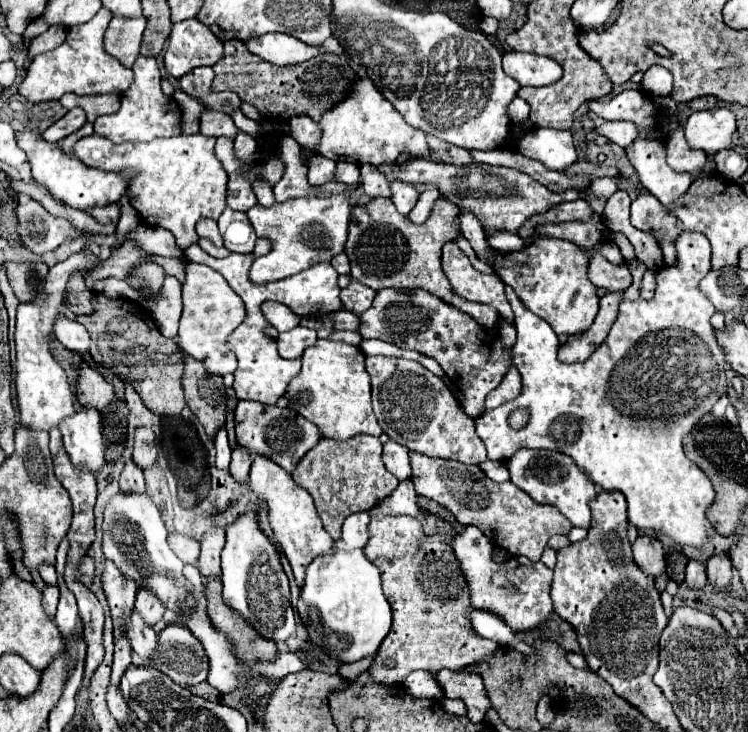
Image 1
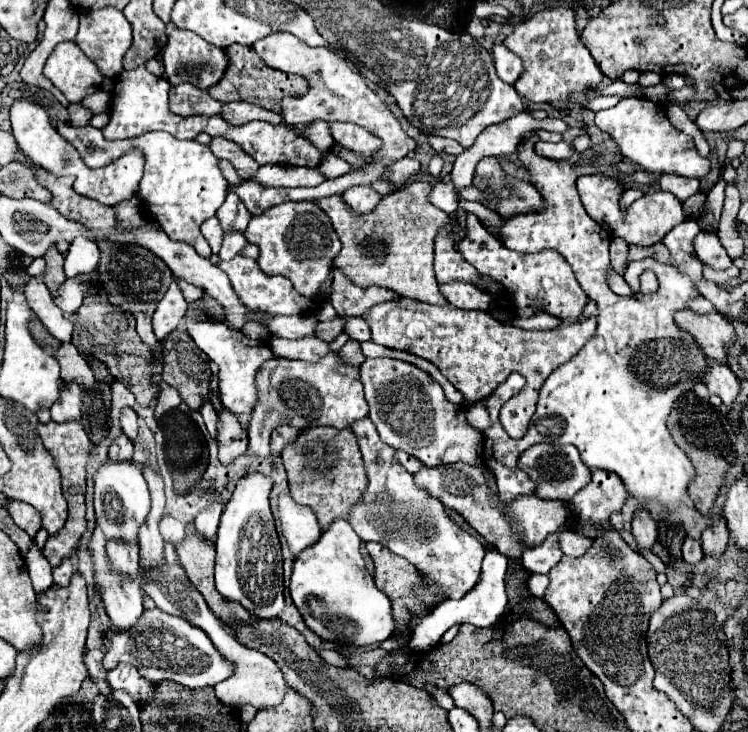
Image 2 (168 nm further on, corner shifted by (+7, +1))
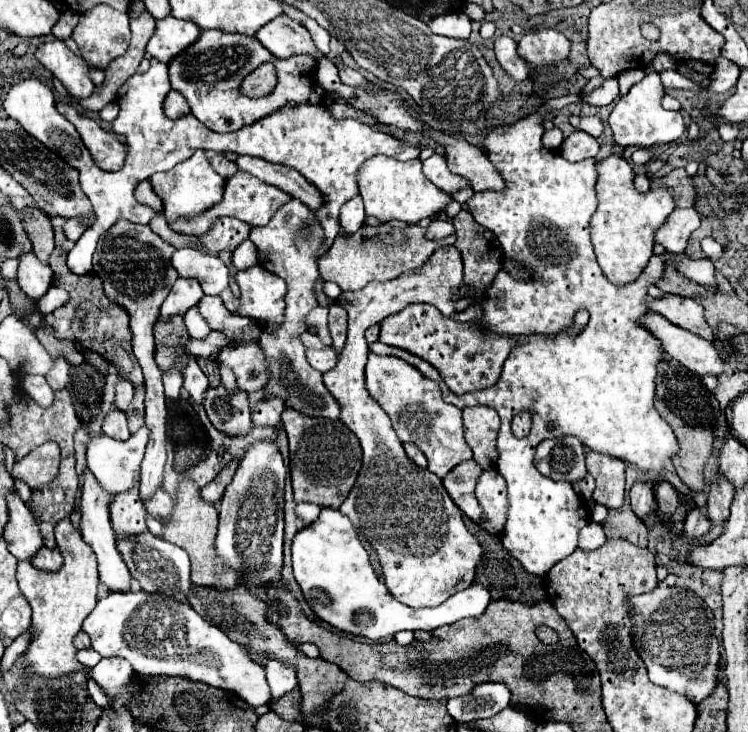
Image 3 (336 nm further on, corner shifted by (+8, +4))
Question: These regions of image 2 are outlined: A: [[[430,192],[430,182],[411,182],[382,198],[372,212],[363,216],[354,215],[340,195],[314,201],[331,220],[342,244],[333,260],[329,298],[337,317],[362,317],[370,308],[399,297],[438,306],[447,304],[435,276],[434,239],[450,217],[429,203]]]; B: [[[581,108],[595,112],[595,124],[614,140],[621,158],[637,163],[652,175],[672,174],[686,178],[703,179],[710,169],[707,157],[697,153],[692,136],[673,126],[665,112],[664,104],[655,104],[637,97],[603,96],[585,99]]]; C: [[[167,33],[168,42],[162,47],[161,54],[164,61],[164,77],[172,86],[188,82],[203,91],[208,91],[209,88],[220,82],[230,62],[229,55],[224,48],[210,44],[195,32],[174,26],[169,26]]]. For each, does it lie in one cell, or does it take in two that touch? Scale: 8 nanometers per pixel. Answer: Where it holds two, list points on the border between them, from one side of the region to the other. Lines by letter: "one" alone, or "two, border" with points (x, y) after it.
A: two, border (333, 269), (341, 271), (359, 287), (380, 285), (392, 289), (399, 296)
B: two, border (623, 99), (619, 100), (612, 107), (600, 109), (595, 113)
C: one

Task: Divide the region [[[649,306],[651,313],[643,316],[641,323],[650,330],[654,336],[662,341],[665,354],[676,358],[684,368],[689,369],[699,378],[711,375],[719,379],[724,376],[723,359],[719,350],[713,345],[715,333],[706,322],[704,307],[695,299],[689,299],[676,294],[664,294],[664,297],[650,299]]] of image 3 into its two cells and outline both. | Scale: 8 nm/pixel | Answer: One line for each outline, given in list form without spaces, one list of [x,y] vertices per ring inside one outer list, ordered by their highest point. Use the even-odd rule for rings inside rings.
[[[664,294],[664,297],[649,300],[650,311],[659,313],[674,325],[686,329],[693,335],[708,341],[715,340],[715,333],[706,322],[704,307],[695,299],[676,294]]]
[[[648,313],[641,323],[662,341],[665,354],[676,358],[689,372],[699,378],[711,375],[719,379],[724,376],[725,362],[713,342],[670,323],[659,313]]]

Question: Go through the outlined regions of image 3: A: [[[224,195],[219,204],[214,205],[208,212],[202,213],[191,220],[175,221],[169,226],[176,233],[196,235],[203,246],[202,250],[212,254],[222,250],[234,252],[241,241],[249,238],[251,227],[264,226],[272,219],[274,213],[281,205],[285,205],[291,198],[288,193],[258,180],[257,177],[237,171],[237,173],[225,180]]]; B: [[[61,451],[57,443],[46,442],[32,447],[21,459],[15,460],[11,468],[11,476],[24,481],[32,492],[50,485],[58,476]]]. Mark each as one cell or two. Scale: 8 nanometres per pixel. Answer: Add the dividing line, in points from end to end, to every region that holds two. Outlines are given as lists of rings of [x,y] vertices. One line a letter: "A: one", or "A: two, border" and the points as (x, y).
A: two, border (250, 228), (235, 216), (222, 215), (199, 238)
B: one

